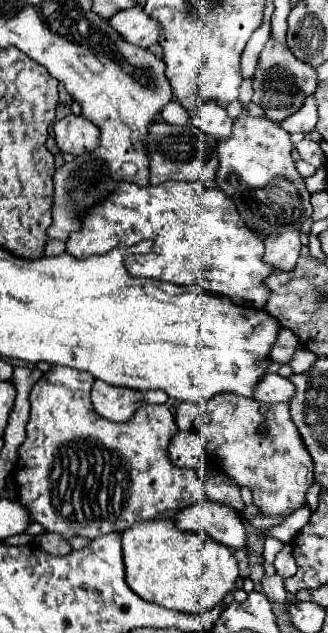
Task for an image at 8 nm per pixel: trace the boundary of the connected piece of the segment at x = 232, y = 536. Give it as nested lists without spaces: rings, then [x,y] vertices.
[[[204,501],[176,513],[174,519],[178,529],[200,531],[234,551],[242,551],[248,545],[246,521],[232,507],[214,501]]]

